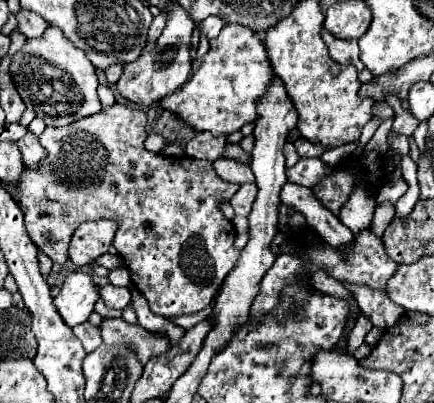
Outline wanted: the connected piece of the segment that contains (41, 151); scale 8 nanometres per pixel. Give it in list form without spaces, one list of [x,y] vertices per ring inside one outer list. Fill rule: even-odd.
[[[27,132],[27,134],[17,142],[17,145],[21,152],[25,168],[35,168],[35,166],[41,164],[41,160],[45,160],[45,156],[47,156],[45,148],[39,144],[39,140],[37,140],[31,132]]]

